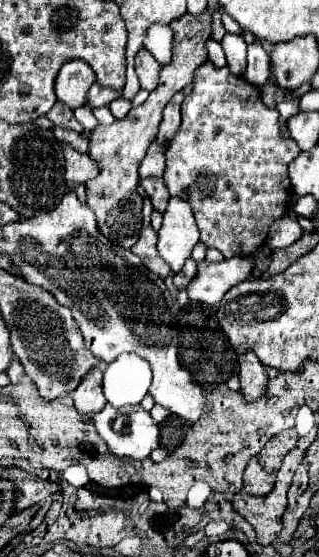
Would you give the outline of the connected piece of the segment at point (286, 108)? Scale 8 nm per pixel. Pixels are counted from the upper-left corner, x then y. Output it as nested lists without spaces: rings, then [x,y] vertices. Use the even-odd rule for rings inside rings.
[[[278,90],[276,100],[278,100],[278,112],[282,122],[286,122],[286,120],[288,120],[288,116],[294,116],[300,112],[300,97],[296,98],[296,100],[292,100],[292,102],[286,102],[286,100],[284,100],[284,90]]]

